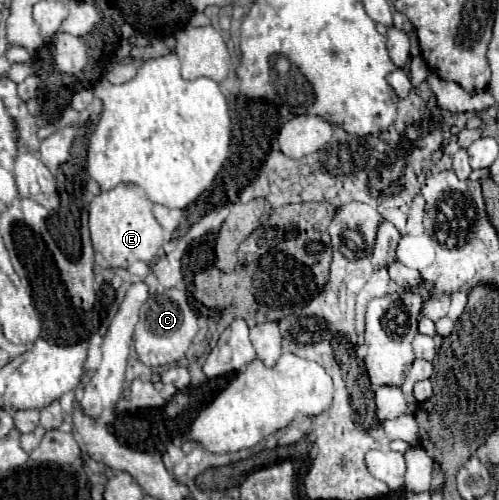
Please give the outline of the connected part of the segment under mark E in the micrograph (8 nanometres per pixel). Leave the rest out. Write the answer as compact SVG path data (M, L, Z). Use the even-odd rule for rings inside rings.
M120 183L110 191L98 193L90 203L90 233L94 251L100 253L112 269L126 269L134 261L150 261L162 247L164 231L152 215L152 203L138 185Z

